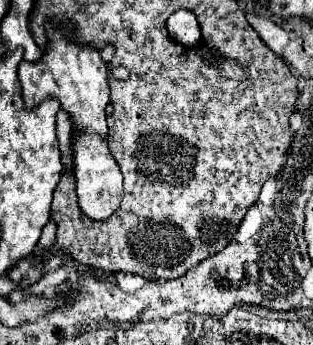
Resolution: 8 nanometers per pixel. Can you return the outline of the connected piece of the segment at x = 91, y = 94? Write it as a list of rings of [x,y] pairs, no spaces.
[[[49,19],[45,21],[47,33],[47,49],[43,57],[35,63],[21,61],[19,63],[19,81],[23,87],[25,107],[31,109],[39,105],[43,99],[55,97],[61,101],[61,109],[71,115],[73,121],[73,163],[77,177],[77,197],[79,207],[93,221],[103,221],[119,209],[123,197],[123,177],[117,161],[113,159],[105,135],[105,107],[109,103],[109,63],[103,61],[101,51],[93,45],[77,41],[77,29],[69,21],[65,25],[53,25]]]

